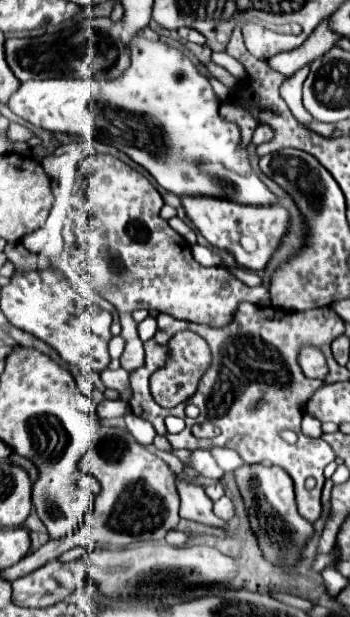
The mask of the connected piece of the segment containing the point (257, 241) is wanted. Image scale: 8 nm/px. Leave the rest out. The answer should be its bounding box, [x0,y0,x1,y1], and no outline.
[179,196,289,270]

